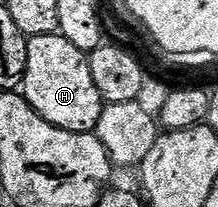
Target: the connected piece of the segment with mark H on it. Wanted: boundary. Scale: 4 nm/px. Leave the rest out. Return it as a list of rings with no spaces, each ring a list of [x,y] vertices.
[[[60,34],[29,37],[28,70],[20,91],[40,118],[52,122],[52,126],[60,126],[60,130],[94,132],[100,122],[104,101],[100,90],[96,90],[96,82],[92,82],[87,53]]]

